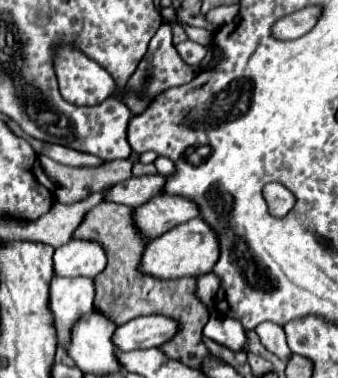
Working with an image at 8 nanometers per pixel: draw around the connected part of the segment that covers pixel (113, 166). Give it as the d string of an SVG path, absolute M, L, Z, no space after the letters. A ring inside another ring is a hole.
M39 156L45 172L55 180L57 202L75 204L85 200L87 196L99 192L109 184L117 184L121 180L131 178L131 162L129 160L111 160L99 168L71 168L53 162L47 156Z

